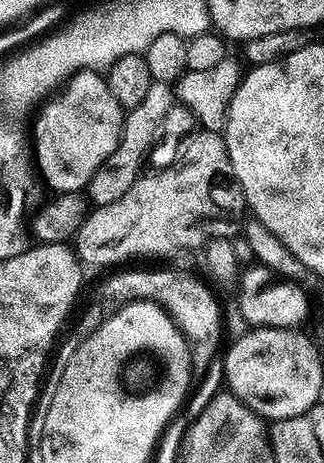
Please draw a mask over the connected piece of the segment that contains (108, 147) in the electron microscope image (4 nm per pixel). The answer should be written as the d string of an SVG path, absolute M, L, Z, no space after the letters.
M81 70L80 73L74 74L57 97L48 103L50 106L46 108L45 116L37 122L35 166L36 169L37 166L41 169L46 184L53 192L71 194L84 191L95 176L95 172L99 172L99 168L107 160L107 156L115 152L121 139L127 111L121 107L119 100L115 100L108 81L95 70Z

